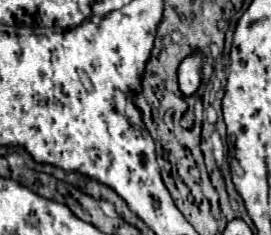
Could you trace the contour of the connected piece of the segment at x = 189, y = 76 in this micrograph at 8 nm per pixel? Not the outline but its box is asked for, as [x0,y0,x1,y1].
[178,54,202,96]

